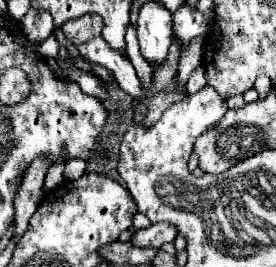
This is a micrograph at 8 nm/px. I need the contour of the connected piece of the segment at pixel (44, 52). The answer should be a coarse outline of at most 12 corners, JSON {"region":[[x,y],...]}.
{"region":[[54,33],[38,49],[44,58],[59,61],[67,67],[59,55],[59,44]]}

